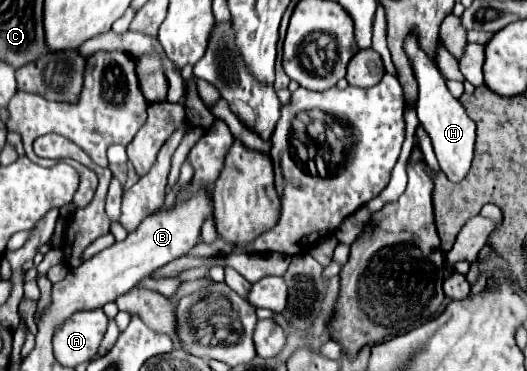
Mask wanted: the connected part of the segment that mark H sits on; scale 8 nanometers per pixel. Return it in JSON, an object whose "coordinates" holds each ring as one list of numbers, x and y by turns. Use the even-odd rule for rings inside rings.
{"coordinates":[[416,36,406,38,404,50,406,50,406,54,412,62,414,76,418,80,418,88,420,88,420,96,418,96,418,102,416,102,420,126,426,130,426,134,432,140,432,146,434,146,434,152,436,152,436,158,438,158,442,172,448,176,448,180,460,182,468,174,468,168,470,168,470,162,472,162,474,140,476,140,476,124,466,114,464,106,448,92,446,80,440,76,436,64,424,52,420,52]]}

